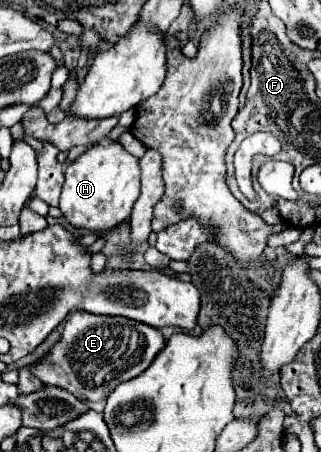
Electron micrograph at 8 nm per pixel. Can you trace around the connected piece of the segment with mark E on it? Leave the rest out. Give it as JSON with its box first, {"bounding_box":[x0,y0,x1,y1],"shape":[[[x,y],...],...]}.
{"bounding_box":[33,311,165,411],"shape":[[[75,311],[65,323],[61,339],[55,341],[41,359],[33,361],[37,363],[33,375],[43,379],[45,385],[67,389],[77,399],[83,399],[93,411],[103,411],[107,395],[119,383],[141,375],[165,345],[163,341],[161,331],[145,323]]]}

